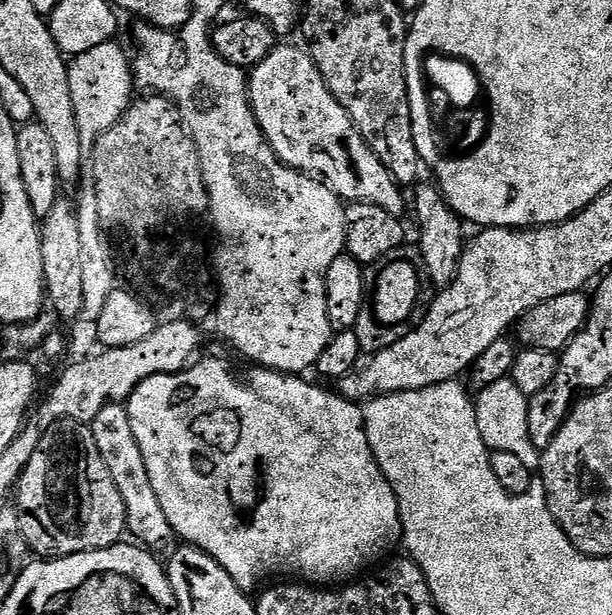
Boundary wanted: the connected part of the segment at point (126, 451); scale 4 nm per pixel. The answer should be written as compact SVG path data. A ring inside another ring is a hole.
M110 403L100 409L100 413L96 413L96 417L88 425L88 435L92 440L93 450L94 447L98 450L97 458L108 465L108 473L112 473L116 489L120 489L120 497L124 497L127 532L131 536L134 534L133 538L141 546L162 553L170 542L175 542L176 536L172 525L168 525L168 517L164 517L164 509L160 505L160 497L156 497L156 489L152 489L152 477L148 477L148 465L144 465L144 453L140 453L140 445L136 445L136 433L132 433L132 421L125 406Z

